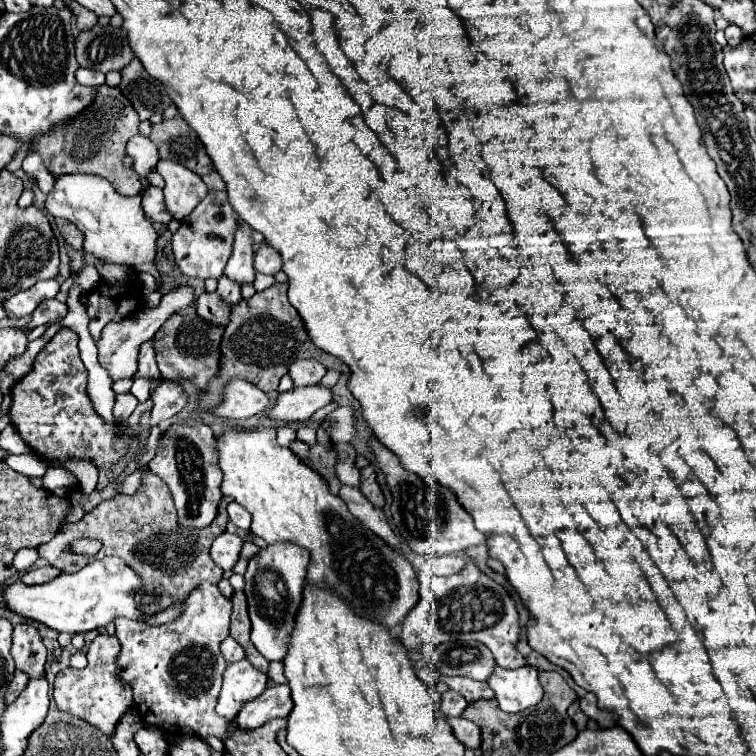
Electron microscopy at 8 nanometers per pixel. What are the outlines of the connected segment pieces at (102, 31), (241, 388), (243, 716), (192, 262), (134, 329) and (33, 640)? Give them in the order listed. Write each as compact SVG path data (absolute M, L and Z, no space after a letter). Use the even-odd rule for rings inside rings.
M98 24L76 38L76 58L80 66L106 74L110 70L124 70L134 60L134 52L128 46L128 32L124 28L104 28Z
M232 380L224 390L224 400L216 408L216 414L224 418L240 420L250 416L260 416L270 408L272 408L272 400L258 386L244 380Z
M270 684L262 696L246 702L236 716L240 728L258 728L272 718L286 718L292 710L290 688L286 684Z
M210 192L194 208L194 212L180 222L180 228L172 238L172 252L178 268L194 278L220 278L232 254L234 230L236 230L236 212L232 210L226 192Z
M182 286L182 288L174 288L170 292L166 292L160 300L160 304L156 308L142 308L140 312L132 314L126 318L126 322L110 322L106 328L104 328L104 334L98 342L98 360L100 364L110 372L112 380L120 380L120 378L132 378L136 374L136 368L138 368L138 350L140 350L140 344L150 340L158 330L160 326L174 314L174 312L180 312L182 308L188 308L192 302L194 302L194 288L192 286Z
M30 622L16 624L12 656L14 656L16 668L30 674L30 678L44 674L44 662L48 656L48 648L44 646L44 640L34 624Z

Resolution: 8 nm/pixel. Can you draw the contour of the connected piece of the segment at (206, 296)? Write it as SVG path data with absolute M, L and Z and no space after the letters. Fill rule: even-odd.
M204 292L196 298L196 312L208 322L228 324L230 304L224 298L220 298L218 292Z

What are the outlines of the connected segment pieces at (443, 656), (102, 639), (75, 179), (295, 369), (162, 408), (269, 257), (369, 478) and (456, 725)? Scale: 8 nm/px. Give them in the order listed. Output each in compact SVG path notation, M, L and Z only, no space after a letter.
M444 642L434 650L434 668L444 676L488 680L496 666L492 652L480 642Z
M100 634L86 650L88 666L84 670L74 670L74 668L60 670L56 676L56 682L54 682L56 706L62 712L68 712L72 716L78 716L78 718L90 722L92 726L100 728L106 736L114 734L118 720L134 704L132 686L128 686L128 682L124 682L118 676L118 668L116 668L118 654L120 654L118 638L110 636L110 634Z
M64 174L56 176L54 188L46 198L46 210L54 218L66 218L72 222L84 234L84 250L96 258L104 258L112 264L124 264L152 276L158 274L154 266L158 234L142 212L140 196L130 198L118 194L106 178L94 174Z
M300 360L290 366L290 378L294 380L294 386L312 386L322 380L326 374L326 366L314 360Z
M160 380L160 384L152 392L154 408L152 408L152 426L176 416L188 404L188 394L184 392L182 384L174 380Z
M262 244L256 250L256 258L254 258L254 268L262 274L276 274L278 270L282 270L282 256L280 252L276 252L270 244Z
M366 466L366 468L362 468L360 472L362 472L362 480L360 480L360 482L362 482L362 484L360 484L362 494L364 494L374 506L382 508L382 506L384 506L384 494L382 494L382 490L380 490L380 486L378 486L374 466Z
M448 718L456 738L466 746L466 748L478 748L482 742L482 732L480 726L466 720L466 718Z

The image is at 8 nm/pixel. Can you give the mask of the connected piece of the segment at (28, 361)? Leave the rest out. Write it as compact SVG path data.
M59 321L48 326L46 332L44 332L38 340L34 340L34 342L28 344L28 350L26 350L24 354L12 358L12 360L6 364L6 372L8 372L12 378L16 378L16 380L24 378L24 376L32 370L32 364L34 364L34 358L38 356L38 352L44 348L44 344L49 342L60 328L61 325Z

